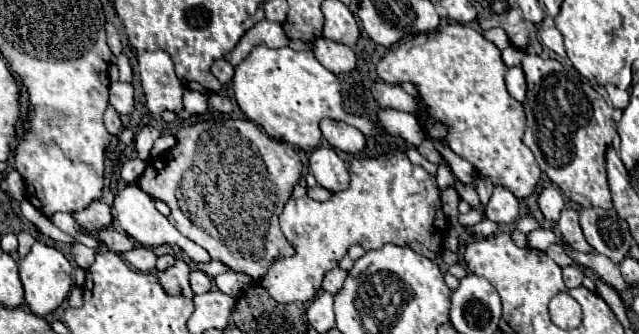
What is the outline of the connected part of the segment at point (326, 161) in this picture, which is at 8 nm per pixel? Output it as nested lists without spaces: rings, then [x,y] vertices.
[[[315,148],[309,158],[309,168],[317,178],[317,184],[329,192],[339,192],[349,186],[349,170],[333,148]]]

